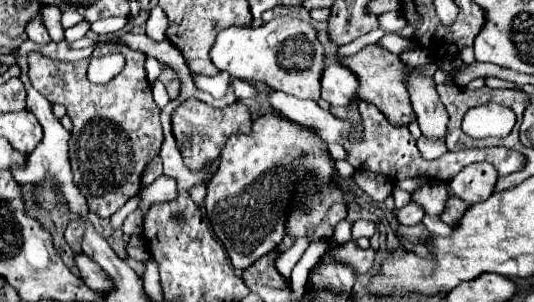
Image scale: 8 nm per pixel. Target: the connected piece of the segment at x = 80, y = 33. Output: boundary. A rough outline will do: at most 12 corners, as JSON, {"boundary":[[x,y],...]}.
{"boundary":[[86,20],[65,30],[69,42],[86,35],[91,24]]}

